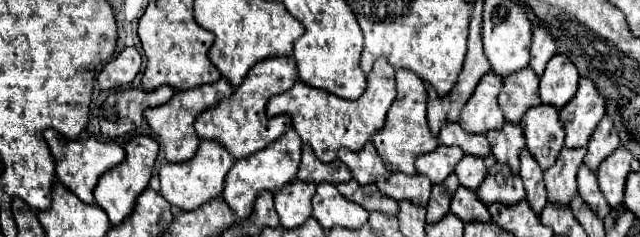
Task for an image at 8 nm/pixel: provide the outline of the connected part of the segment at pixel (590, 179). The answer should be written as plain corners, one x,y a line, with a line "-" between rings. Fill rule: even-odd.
581,165
579,169
579,175
577,175
577,183
579,183
579,195
581,199
591,207
591,211
599,217
599,219
605,219
609,215
609,203
605,201
599,185
597,185
597,177
585,167

